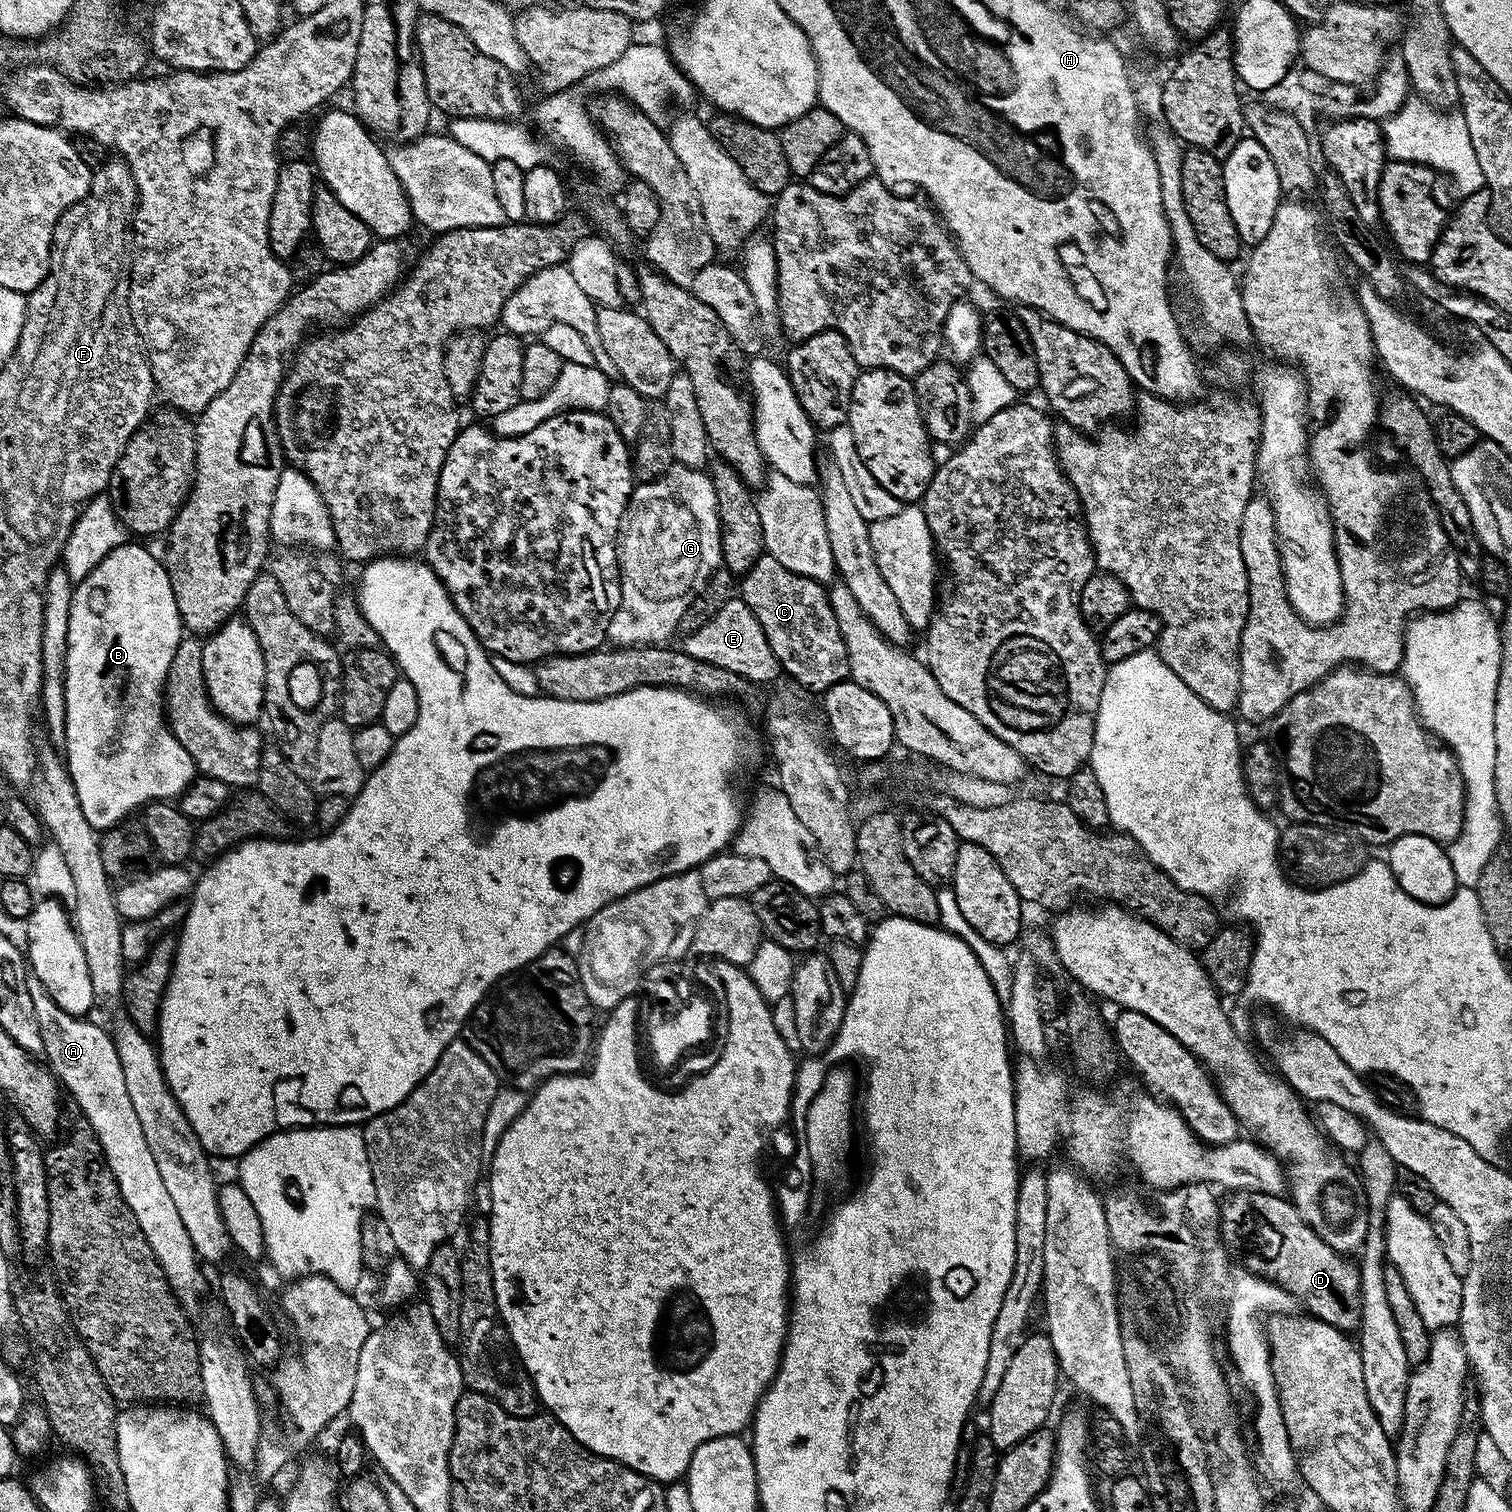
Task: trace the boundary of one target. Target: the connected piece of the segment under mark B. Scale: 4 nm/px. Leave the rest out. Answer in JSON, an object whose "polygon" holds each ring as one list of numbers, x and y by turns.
{"polygon":[[125,542,116,549,110,550,90,571,89,576,73,587,70,602,70,630,66,654,66,742,62,752,66,757,68,773,74,782,74,790,78,794,78,802,82,802,82,814,86,814,86,822,90,822,90,826,97,830,116,827,127,817,124,815,134,811,136,807,139,809,149,802,168,802,173,798,179,798,198,775,190,754,182,750,182,742,178,742,178,738,174,738,174,734,169,730,164,711,166,674,170,670,170,662,174,659,174,650,178,650,178,642,182,639,182,621,178,614,178,606,174,602,174,590,163,563,157,557,155,560,140,545,143,543,132,543,136,544]]}

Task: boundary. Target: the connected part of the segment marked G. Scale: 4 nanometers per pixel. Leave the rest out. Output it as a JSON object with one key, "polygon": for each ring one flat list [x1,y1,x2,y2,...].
{"polygon":[[676,466,658,480,637,483,628,497,628,509,624,511,618,559,620,605,614,618,610,618,607,639,616,646,663,645,671,641,668,639,674,634,677,635,682,614,686,614,690,602,694,602,702,586,706,586,708,579,722,564,720,519,711,475,699,468]]}

